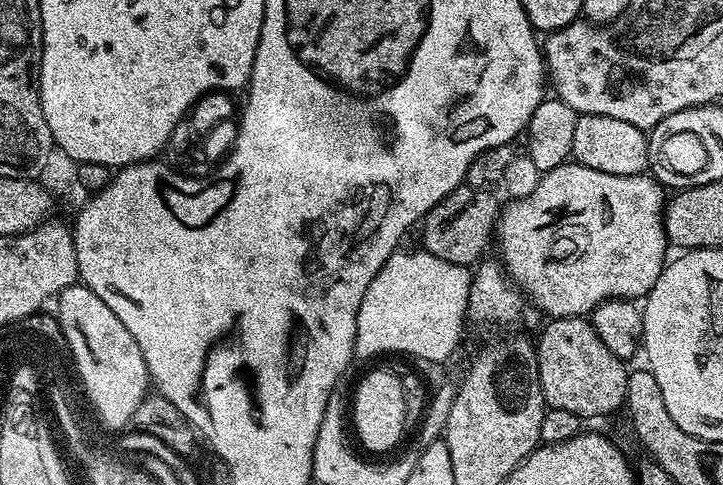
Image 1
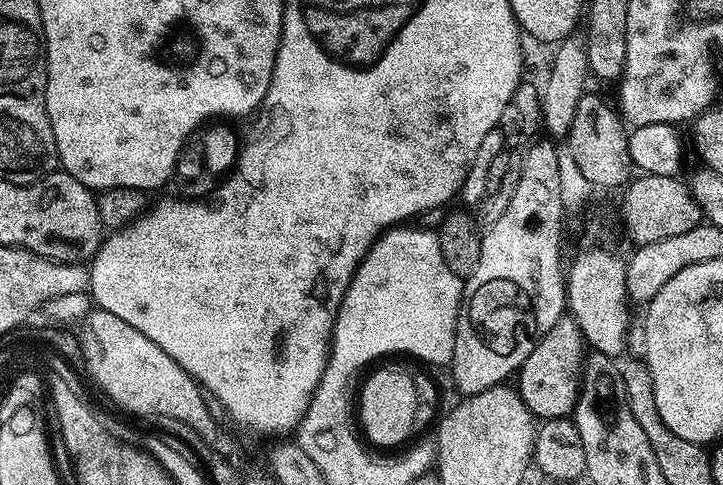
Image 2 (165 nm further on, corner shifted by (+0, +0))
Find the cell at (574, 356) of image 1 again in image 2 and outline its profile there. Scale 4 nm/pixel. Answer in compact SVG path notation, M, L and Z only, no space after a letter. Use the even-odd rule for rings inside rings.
M571 315L561 316L554 326L550 326L550 330L546 330L534 350L530 350L530 358L526 358L515 377L517 380L514 380L522 402L532 411L533 417L545 421L573 415L576 398L580 394L580 374L584 371L585 355L584 335Z

